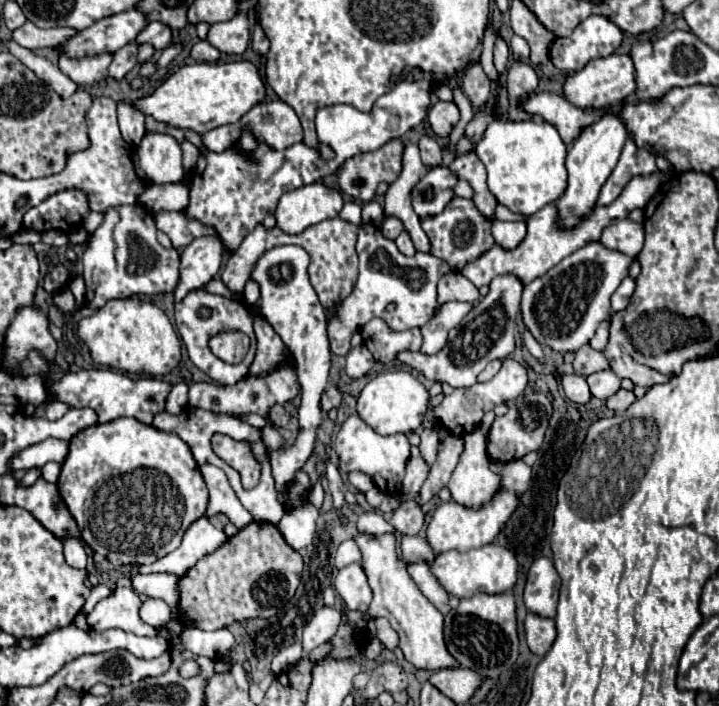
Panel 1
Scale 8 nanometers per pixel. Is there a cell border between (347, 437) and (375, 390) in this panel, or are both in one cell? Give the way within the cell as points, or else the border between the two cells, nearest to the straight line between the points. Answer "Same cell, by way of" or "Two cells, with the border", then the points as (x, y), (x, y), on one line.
Two cells, with the border (357, 413), (379, 435), (406, 434)

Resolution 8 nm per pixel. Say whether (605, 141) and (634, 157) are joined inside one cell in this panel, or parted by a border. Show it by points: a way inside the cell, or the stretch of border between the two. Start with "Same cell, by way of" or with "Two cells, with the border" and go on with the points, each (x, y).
Two cells, with the border (597, 206), (601, 187), (607, 182), (609, 175), (617, 166), (621, 151), (628, 138)

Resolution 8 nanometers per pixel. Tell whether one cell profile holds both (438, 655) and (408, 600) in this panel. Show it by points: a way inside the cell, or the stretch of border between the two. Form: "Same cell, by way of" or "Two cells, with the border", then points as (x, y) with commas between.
Same cell, by way of (420, 631)

